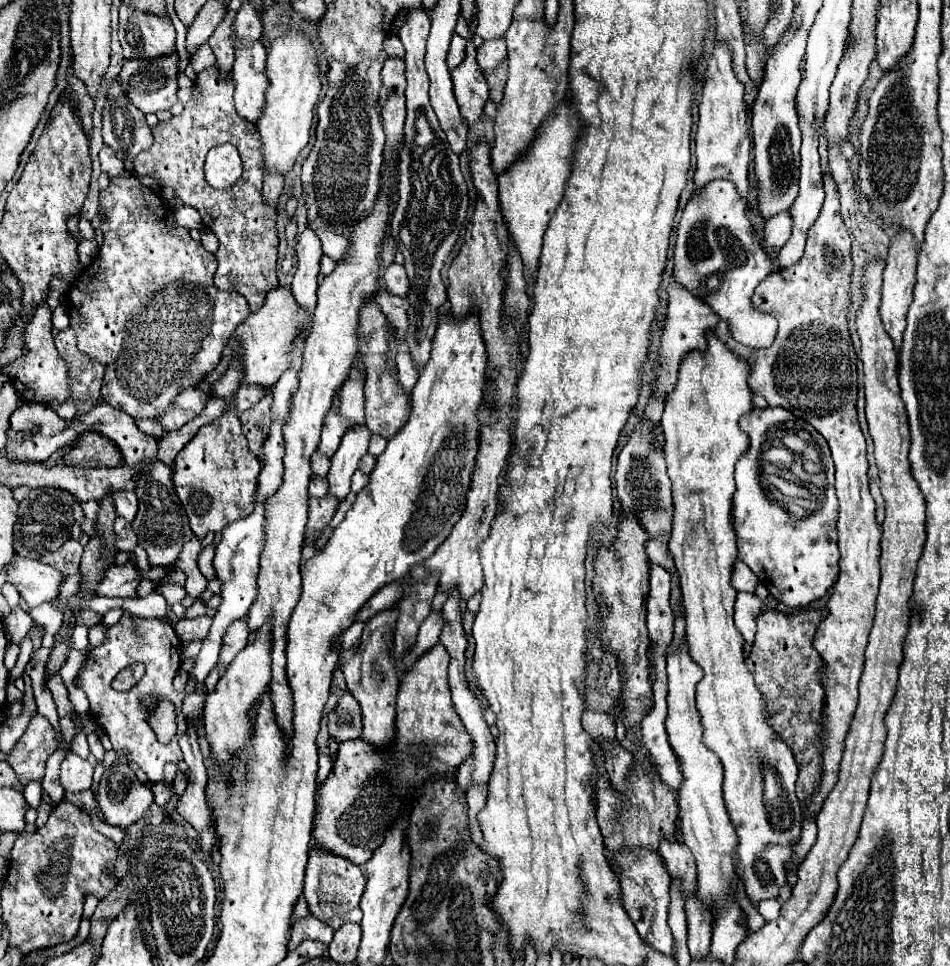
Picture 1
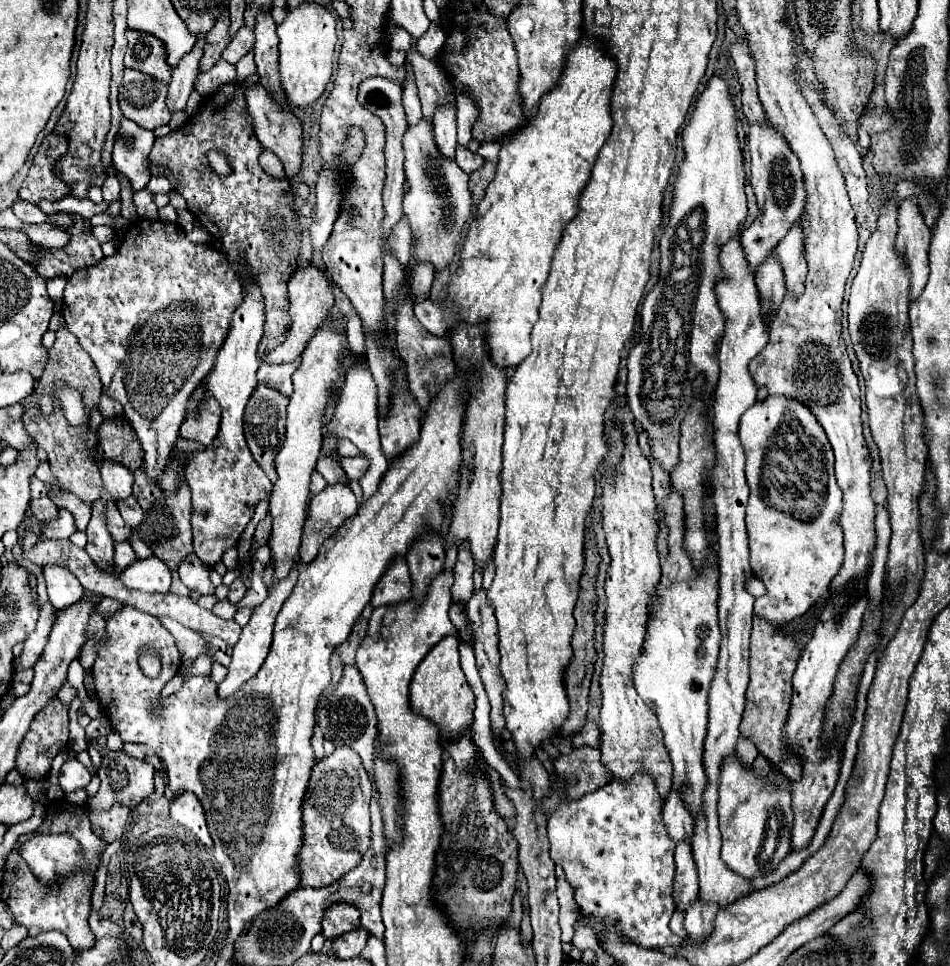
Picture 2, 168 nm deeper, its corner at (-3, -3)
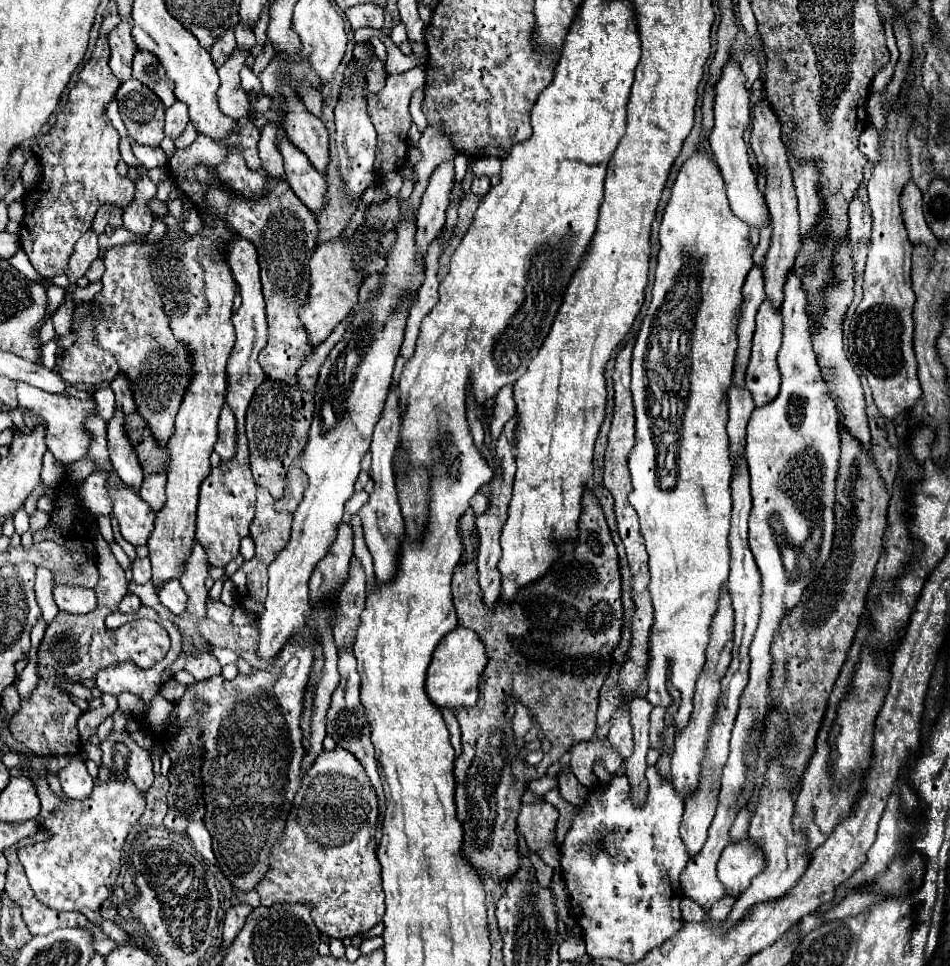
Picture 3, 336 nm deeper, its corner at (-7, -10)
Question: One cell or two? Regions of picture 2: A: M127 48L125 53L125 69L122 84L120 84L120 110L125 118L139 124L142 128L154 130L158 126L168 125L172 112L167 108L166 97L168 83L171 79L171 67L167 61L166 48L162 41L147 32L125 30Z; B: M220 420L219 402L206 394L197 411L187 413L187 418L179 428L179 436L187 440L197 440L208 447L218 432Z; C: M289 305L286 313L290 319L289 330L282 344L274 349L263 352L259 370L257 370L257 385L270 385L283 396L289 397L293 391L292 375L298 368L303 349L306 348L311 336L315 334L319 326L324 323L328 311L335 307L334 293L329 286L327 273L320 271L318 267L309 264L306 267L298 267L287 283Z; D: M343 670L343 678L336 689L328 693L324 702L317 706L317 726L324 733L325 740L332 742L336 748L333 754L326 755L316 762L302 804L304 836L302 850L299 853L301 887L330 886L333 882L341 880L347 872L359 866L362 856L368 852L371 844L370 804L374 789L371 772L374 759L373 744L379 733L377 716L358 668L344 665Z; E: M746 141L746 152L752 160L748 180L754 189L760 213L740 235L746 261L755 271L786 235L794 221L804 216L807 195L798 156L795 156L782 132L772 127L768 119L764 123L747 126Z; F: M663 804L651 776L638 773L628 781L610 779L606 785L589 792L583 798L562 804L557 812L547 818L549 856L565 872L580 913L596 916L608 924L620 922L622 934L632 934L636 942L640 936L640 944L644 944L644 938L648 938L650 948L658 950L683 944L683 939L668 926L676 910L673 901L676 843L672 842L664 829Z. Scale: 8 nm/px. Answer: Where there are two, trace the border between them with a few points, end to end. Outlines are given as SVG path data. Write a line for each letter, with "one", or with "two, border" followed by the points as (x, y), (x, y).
A: two, border (125, 68), (129, 67), (143, 71), (167, 83)
B: one
C: two, border (298, 361), (281, 364), (261, 362)
D: two, border (336, 747), (341, 745), (350, 747), (358, 755), (371, 780)
E: one
F: one

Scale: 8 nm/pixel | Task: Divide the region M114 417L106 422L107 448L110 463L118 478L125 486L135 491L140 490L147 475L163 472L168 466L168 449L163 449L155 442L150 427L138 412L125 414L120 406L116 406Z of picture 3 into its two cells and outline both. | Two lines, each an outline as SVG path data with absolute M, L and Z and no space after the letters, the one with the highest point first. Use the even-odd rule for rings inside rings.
M116 406L114 417L106 422L107 448L110 463L118 478L125 486L135 491L140 490L144 482L144 472L134 446L131 446L125 429L125 413Z
M138 412L125 414L125 429L142 465L144 476L163 472L168 466L168 449L155 442L150 427Z

